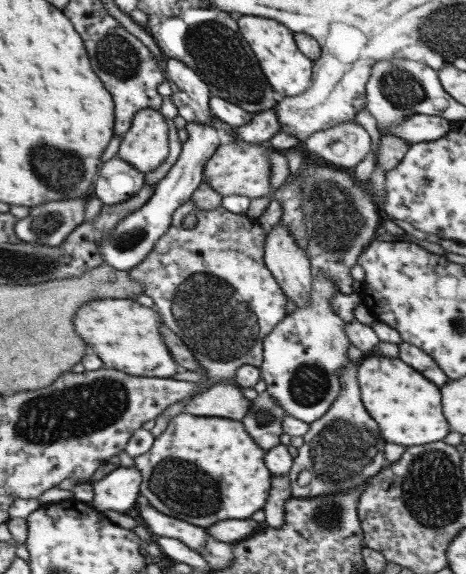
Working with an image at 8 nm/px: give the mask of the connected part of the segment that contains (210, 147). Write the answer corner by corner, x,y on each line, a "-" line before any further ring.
190,123
186,127
188,138
181,144
180,155
168,169
165,177
155,185
154,191
142,207
130,211
108,233
105,233
96,245
96,251
104,267
118,271
127,271
136,266
154,247
155,241
171,224
172,212
188,200
203,179
203,166
212,157
219,146
218,133
209,125

